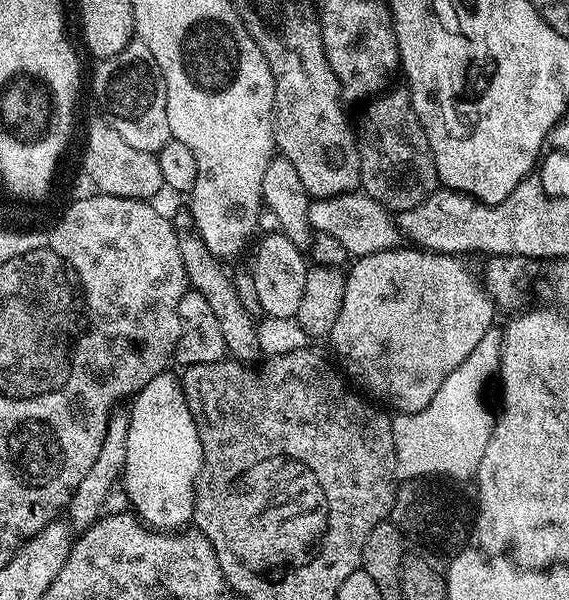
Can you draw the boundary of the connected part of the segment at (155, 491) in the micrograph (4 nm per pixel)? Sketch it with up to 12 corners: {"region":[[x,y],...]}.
{"region":[[181,380],[131,403],[122,486],[141,523],[193,522],[202,441]]}

